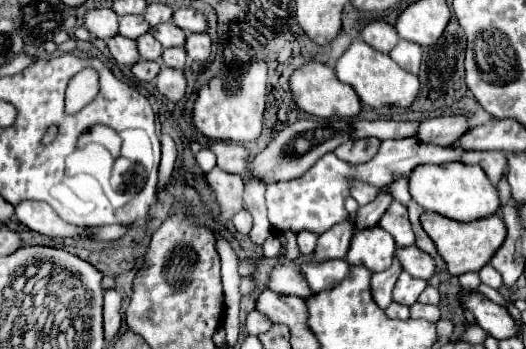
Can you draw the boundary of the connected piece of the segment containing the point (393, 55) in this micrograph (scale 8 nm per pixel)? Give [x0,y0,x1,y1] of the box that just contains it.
[389,40,421,74]

